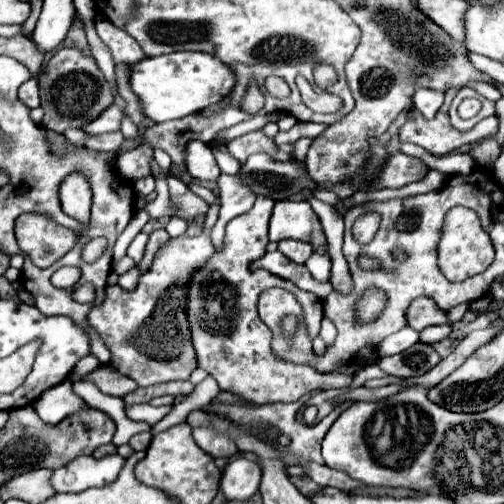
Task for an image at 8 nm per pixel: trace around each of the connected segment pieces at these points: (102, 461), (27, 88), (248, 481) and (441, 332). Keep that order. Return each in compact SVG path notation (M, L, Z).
M119 454L93 458L93 456L79 456L67 466L53 472L51 484L59 492L83 492L95 486L107 486L115 482L119 472L125 466L125 458Z
M35 78L27 80L21 88L19 88L19 98L29 106L29 108L37 108L41 106L41 98L39 98L39 84Z
M237 456L221 476L221 490L229 500L247 500L251 498L261 484L261 468L257 462Z
M427 326L423 332L421 332L421 342L423 344L435 344L443 338L447 338L451 332L449 326Z

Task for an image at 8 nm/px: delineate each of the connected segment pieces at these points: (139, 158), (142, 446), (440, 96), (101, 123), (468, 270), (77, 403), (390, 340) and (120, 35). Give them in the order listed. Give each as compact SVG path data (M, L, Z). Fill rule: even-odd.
M143 144L143 146L137 146L135 150L131 150L127 156L121 156L119 162L117 162L117 174L127 178L127 180L137 180L137 178L143 178L143 176L149 176L151 170L149 170L149 162L153 158L153 148Z
M141 432L129 440L129 446L133 450L147 450L149 442L151 442L151 432Z
M417 90L415 110L419 110L427 119L432 119L444 102L445 94L435 90Z
M111 106L97 120L93 120L91 124L87 124L83 130L89 132L89 134L117 132L121 128L121 120L123 120L123 110L119 106Z
M461 206L449 210L443 230L445 232L439 242L439 268L447 280L461 282L461 280L467 280L469 276L475 276L487 270L487 266L493 262L495 250L485 230L479 226L479 218L473 210L461 208Z
M65 380L59 386L53 386L51 390L43 392L33 402L33 408L39 414L39 418L43 422L49 422L49 424L61 422L65 416L77 412L83 406L85 406L85 402L73 394L69 380Z
M405 326L403 330L399 330L399 332L387 336L387 338L383 340L383 344L377 346L377 354L379 354L379 358L391 356L391 354L395 354L397 350L407 350L409 346L413 346L413 344L417 344L417 342L419 342L419 332L413 330L411 326Z
M101 14L95 18L97 22L97 34L101 36L101 40L109 46L115 64L117 62L127 62L127 64L135 64L139 60L145 58L145 52L141 50L141 46L137 44L135 38L131 38L127 32L115 28L111 22L107 22Z

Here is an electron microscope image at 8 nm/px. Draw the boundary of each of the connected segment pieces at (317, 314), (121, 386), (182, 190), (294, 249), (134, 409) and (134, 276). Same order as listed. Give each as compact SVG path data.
M257 196L255 206L227 224L225 246L217 252L209 264L197 272L191 280L189 288L189 326L193 332L193 346L197 352L199 368L207 370L221 386L221 390L231 390L233 394L241 394L241 398L255 404L271 404L271 402L297 402L301 396L323 388L343 388L351 382L351 376L343 374L319 374L309 364L293 364L277 358L271 350L271 330L263 324L257 312L259 294L267 288L285 288L303 306L303 318L309 336L315 338L323 320L323 302L311 294L299 290L293 282L283 280L279 276L269 274L267 270L253 268L251 264L265 254L269 244L267 226L273 212L273 198Z
M109 364L107 366L99 366L95 372L87 374L81 380L93 382L103 394L117 396L117 398L121 398L123 394L129 394L131 390L137 388L137 382L133 378L125 378L123 374L117 374L117 370L113 366L109 366Z
M167 174L165 180L167 180L167 186L169 186L169 192L171 192L173 202L179 206L179 216L181 216L181 218L185 218L187 222L191 222L195 216L205 214L205 212L209 210L209 204L207 204L203 198L195 196L195 194L187 188L185 182L181 182L179 178L175 178L175 176L171 176L171 174Z
M281 240L277 244L277 250L297 264L305 264L307 258L313 254L311 244L303 244L303 242L295 242L295 240Z
M139 404L139 406L131 406L131 408L127 410L127 416L129 416L131 420L145 420L145 422L149 422L149 424L153 426L153 424L159 422L169 410L171 410L171 406L153 408L151 404Z
M133 268L133 270L129 270L127 274L119 276L119 286L121 286L123 290L135 290L137 280L139 280L139 270Z

